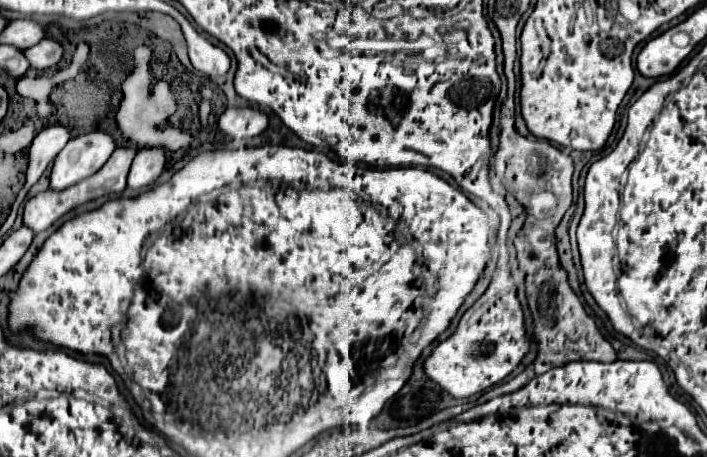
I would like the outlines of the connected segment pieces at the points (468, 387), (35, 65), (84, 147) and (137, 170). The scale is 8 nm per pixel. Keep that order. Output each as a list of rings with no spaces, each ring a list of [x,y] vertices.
[[[504,209],[504,213],[501,214],[500,233],[498,233],[498,237],[502,239],[502,266],[498,266],[488,289],[462,315],[454,331],[446,339],[438,341],[430,351],[430,355],[422,361],[422,369],[426,377],[432,379],[436,385],[440,385],[454,399],[472,397],[496,385],[508,373],[514,371],[514,367],[522,361],[522,357],[528,351],[522,307],[516,299],[516,287],[510,281],[508,225],[510,225],[510,213]]]
[[[42,39],[24,51],[24,57],[30,61],[32,69],[48,69],[56,65],[62,57],[62,47],[52,39]]]
[[[100,131],[70,139],[68,145],[54,159],[50,189],[62,191],[94,175],[110,159],[114,149],[114,139]]]
[[[140,149],[134,157],[132,169],[128,173],[128,187],[150,187],[162,173],[166,163],[162,149]]]

